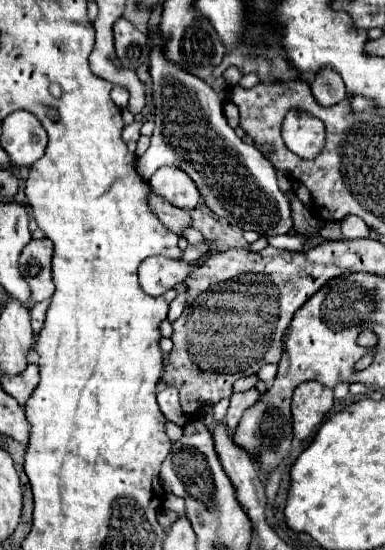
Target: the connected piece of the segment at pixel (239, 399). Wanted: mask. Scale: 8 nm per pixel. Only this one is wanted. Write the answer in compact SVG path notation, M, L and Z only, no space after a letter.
M255 388L245 390L245 392L235 392L235 394L231 396L231 406L229 406L229 410L227 410L225 424L227 424L231 430L235 430L237 424L239 424L239 420L241 420L241 416L243 416L243 412L245 412L247 408L251 408L257 400L259 400L259 392L257 392Z

